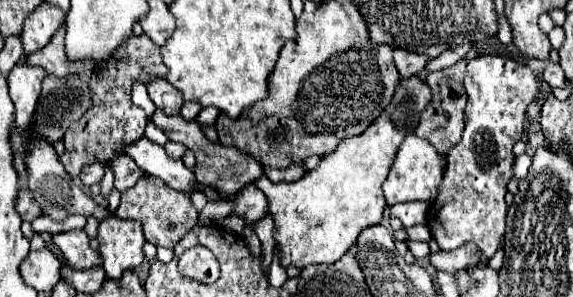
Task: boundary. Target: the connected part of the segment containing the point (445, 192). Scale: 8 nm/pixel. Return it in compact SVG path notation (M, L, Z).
M485 54L485 56L477 56L469 60L465 90L469 94L469 100L465 108L463 138L447 154L447 170L439 188L439 196L429 206L427 226L431 230L431 236L441 246L441 250L453 250L465 242L473 242L479 246L483 254L481 262L485 264L497 252L499 240L503 238L503 232L505 232L505 214L507 214L505 194L507 194L507 182L513 178L513 164L515 164L515 156L511 154L511 148L523 136L525 112L527 112L527 106L535 100L538 86L531 68L511 58Z

